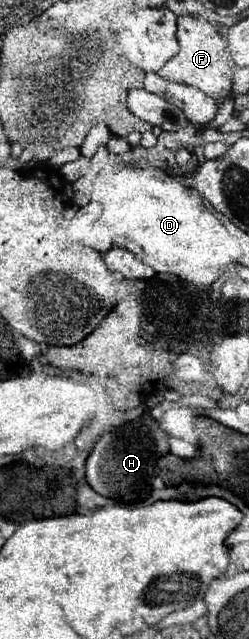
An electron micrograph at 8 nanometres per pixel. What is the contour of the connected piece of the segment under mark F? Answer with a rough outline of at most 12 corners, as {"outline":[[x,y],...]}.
{"outline":[[177,18],[179,54],[159,70],[215,100],[233,83],[219,28]]}

